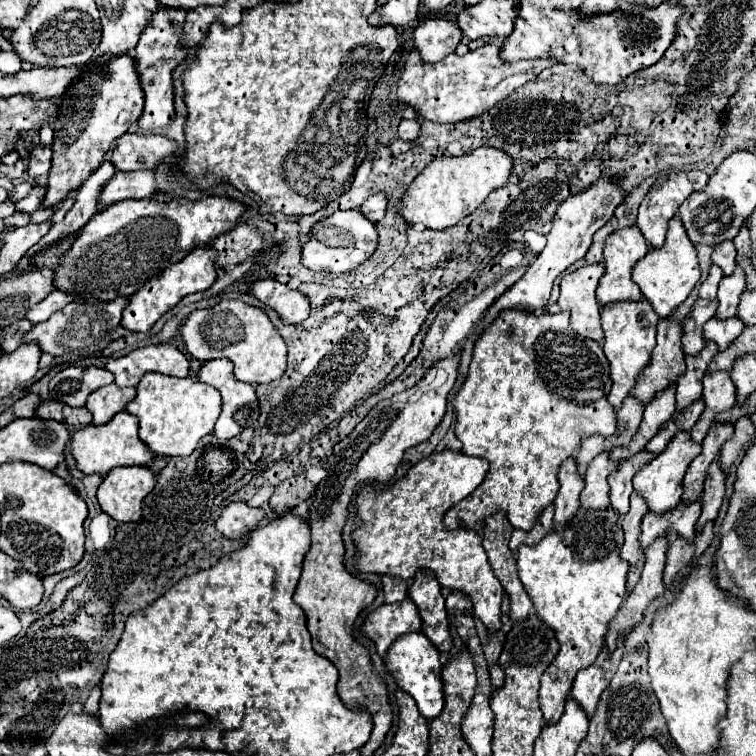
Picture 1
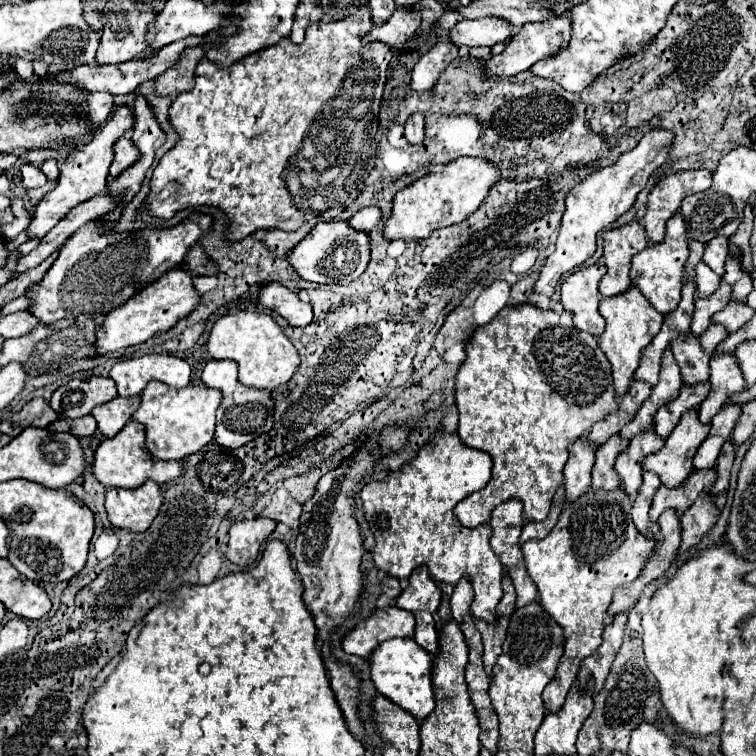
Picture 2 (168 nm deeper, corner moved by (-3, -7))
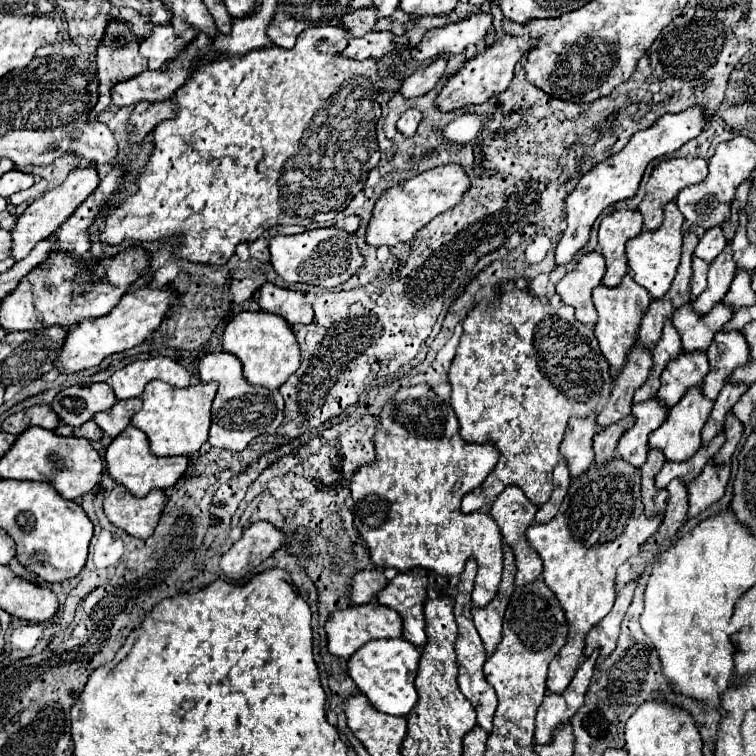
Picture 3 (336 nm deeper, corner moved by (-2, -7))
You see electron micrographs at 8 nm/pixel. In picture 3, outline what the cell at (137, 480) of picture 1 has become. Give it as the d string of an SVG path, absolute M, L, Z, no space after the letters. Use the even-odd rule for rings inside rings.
M115 486L103 500L109 522L135 538L147 538L155 530L165 506L163 490L151 490L143 498L135 498L127 488Z

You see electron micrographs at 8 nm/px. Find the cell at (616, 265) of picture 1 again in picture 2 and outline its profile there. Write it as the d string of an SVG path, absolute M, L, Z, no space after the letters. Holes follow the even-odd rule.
M630 222L604 232L604 264L608 272L600 282L602 296L616 296L632 286L628 276L630 260L636 252L644 250L646 244L646 232L640 222Z

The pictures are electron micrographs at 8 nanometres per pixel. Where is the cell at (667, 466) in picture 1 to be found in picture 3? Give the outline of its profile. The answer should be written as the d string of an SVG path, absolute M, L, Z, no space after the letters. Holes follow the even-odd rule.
M691 388L677 406L667 412L667 420L649 436L649 448L661 450L667 462L685 462L701 448L701 428L705 426L709 414L713 410L713 402L707 400L699 388Z

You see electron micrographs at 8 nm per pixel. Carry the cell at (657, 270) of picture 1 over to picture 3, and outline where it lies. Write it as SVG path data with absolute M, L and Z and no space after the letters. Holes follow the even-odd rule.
M669 202L663 208L663 212L665 212L665 220L659 230L641 232L641 236L635 236L627 244L627 260L629 260L633 278L637 280L637 284L645 286L655 300L659 300L667 294L667 290L677 274L677 266L679 266L679 258L681 258L681 242L683 242L683 222L685 222L683 214L679 212L675 202Z

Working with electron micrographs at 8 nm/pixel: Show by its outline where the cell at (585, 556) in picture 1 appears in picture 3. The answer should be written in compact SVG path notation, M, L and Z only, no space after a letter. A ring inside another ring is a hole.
M613 460L607 468L593 464L583 476L571 480L571 488L557 512L547 524L527 528L527 542L543 560L543 580L557 596L567 624L567 644L549 664L547 692L561 694L573 680L583 658L585 636L611 610L615 602L615 572L631 556L643 552L645 542L657 532L663 516L643 516L639 500L639 470L625 460Z

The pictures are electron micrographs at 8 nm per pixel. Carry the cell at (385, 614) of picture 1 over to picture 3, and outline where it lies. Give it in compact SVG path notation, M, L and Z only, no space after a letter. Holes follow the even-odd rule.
M367 604L367 606L355 606L347 610L333 612L325 624L327 630L327 648L331 654L341 658L351 658L363 644L379 638L401 638L403 636L403 620L395 610L387 610L383 604Z

